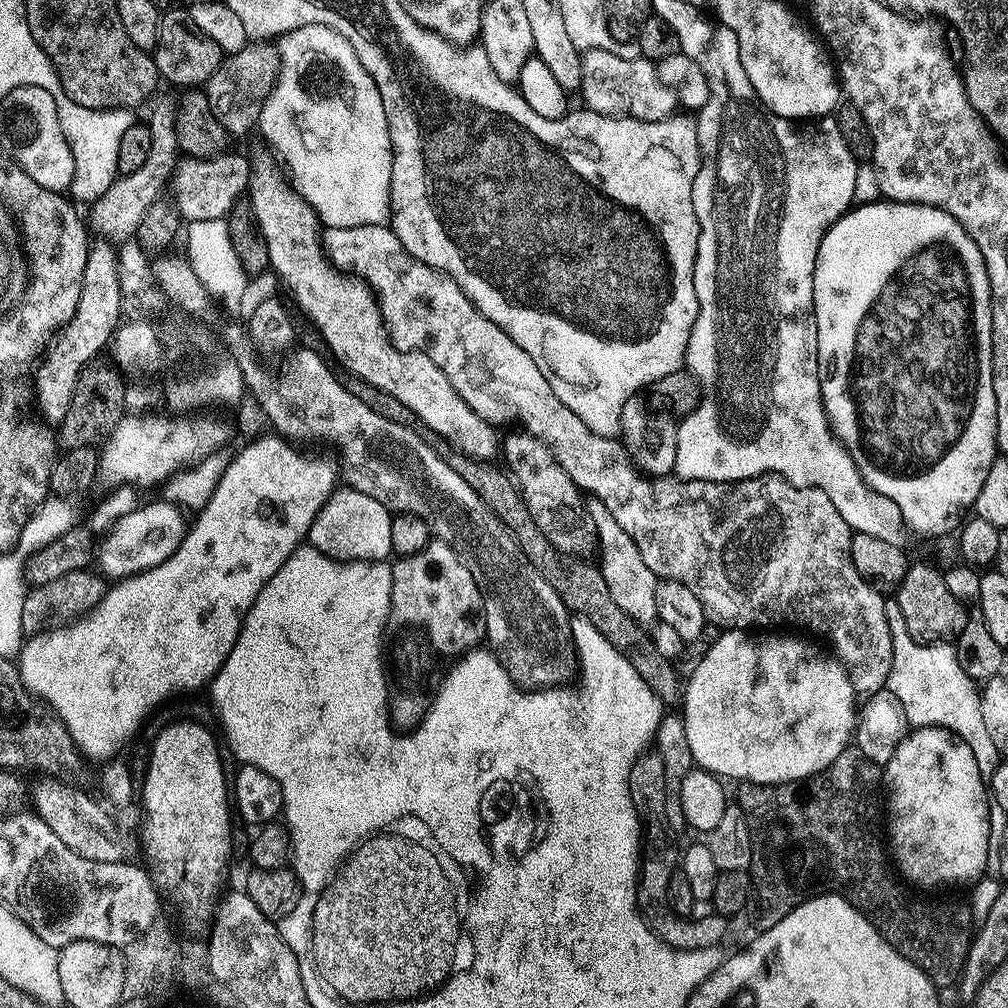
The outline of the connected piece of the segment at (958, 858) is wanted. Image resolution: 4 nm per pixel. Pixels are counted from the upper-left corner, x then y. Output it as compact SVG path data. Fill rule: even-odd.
M917 727L909 731L898 750L894 750L894 758L890 758L883 769L882 784L892 796L893 840L900 864L908 876L924 880L924 883L938 880L959 885L983 874L988 864L988 835L992 832L992 824L988 821L990 796L969 746L942 728Z

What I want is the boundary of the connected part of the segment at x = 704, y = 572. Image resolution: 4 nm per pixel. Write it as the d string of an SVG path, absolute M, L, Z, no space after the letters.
M375 224L374 226L356 226L356 227L325 227L324 232L321 233L321 247L329 258L329 263L333 267L339 268L340 271L351 274L363 280L369 287L378 288L384 286L386 288L378 292L378 303L380 305L380 316L383 318L385 328L388 331L388 339L392 345L399 350L399 352L422 352L436 366L438 366L449 378L451 385L454 386L455 392L463 399L464 402L471 408L477 410L485 410L484 408L513 408L516 411L516 416L521 420L523 427L534 438L538 438L541 442L548 445L548 448L554 454L554 458L558 462L558 466L562 466L562 470L566 470L566 474L570 474L572 481L580 488L581 493L587 494L589 497L596 497L604 500L606 509L614 516L615 521L626 530L630 538L634 540L638 551L642 554L642 560L646 562L650 570L654 572L656 577L661 581L665 580L680 580L682 586L690 586L690 591L696 595L698 602L702 602L705 613L709 617L717 616L720 620L728 620L727 627L732 630L768 630L771 624L793 624L793 629L804 630L800 628L817 628L820 632L828 632L828 636L832 639L832 644L835 655L838 657L841 664L848 669L857 693L871 694L879 692L887 685L888 675L891 672L892 660L892 642L890 626L887 625L886 610L884 609L885 597L879 596L877 589L868 581L862 578L862 574L858 574L858 570L852 561L850 554L850 542L852 541L852 529L849 528L847 522L842 518L842 514L838 514L838 510L834 510L834 502L830 502L830 498L826 498L826 494L822 494L822 490L817 488L796 488L788 480L783 480L782 477L775 474L765 474L763 476L751 476L749 480L681 480L673 478L672 476L662 476L653 479L653 484L648 484L649 477L642 474L641 469L630 459L630 453L619 439L611 436L603 436L602 434L594 434L594 430L590 430L590 426L586 426L586 422L582 422L582 418L578 418L574 414L574 410L570 410L570 406L566 406L560 398L554 394L546 378L540 373L540 369L536 367L534 360L530 358L530 354L526 350L522 350L520 346L505 331L494 322L490 322L480 311L474 307L470 302L465 292L458 286L453 279L450 279L447 274L429 264L422 263L420 259L414 258L402 246L401 239L389 225Z

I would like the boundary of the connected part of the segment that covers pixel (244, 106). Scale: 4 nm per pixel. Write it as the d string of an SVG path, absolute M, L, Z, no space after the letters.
M267 40L249 42L245 48L225 55L218 70L208 80L206 91L214 118L222 122L229 137L244 136L260 122L262 106L268 100L280 73L280 50Z

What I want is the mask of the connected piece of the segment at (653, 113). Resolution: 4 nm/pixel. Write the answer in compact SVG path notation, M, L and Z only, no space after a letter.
M589 48L580 60L580 92L591 111L603 116L658 122L677 111L676 96L658 82L656 65L643 58L618 58L610 50Z

